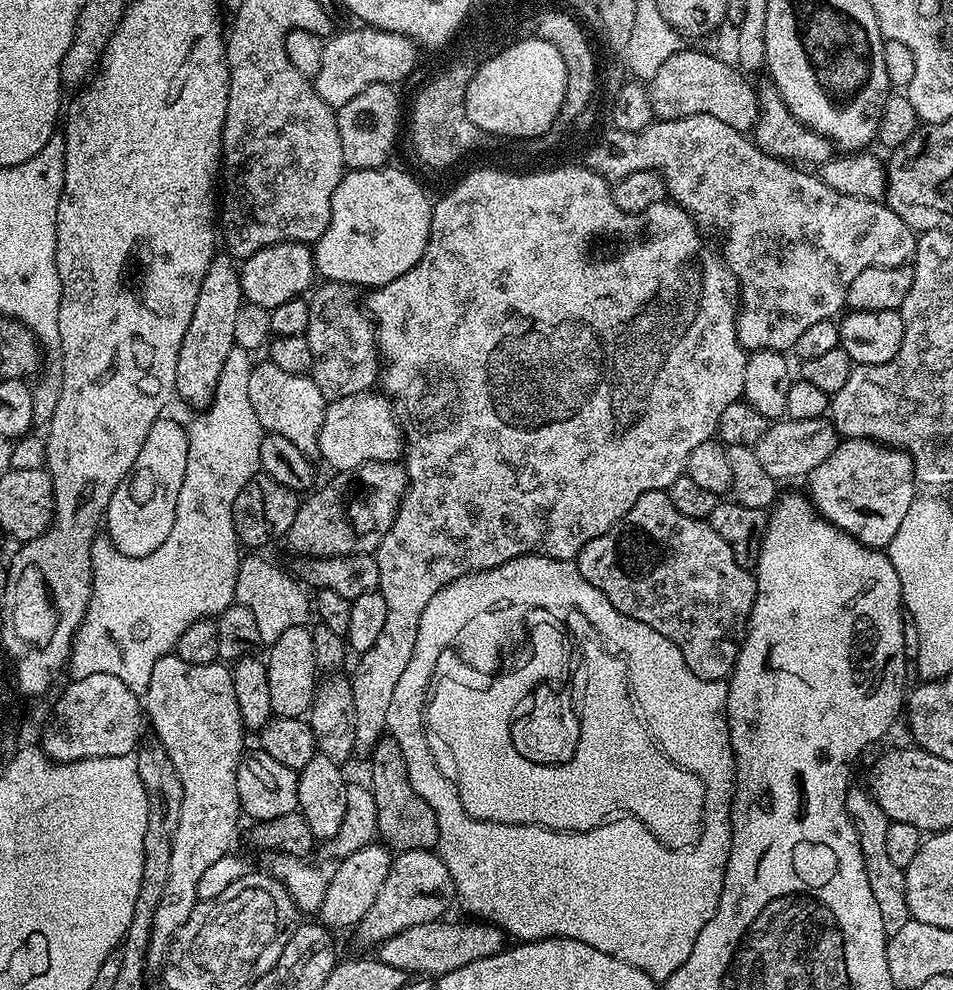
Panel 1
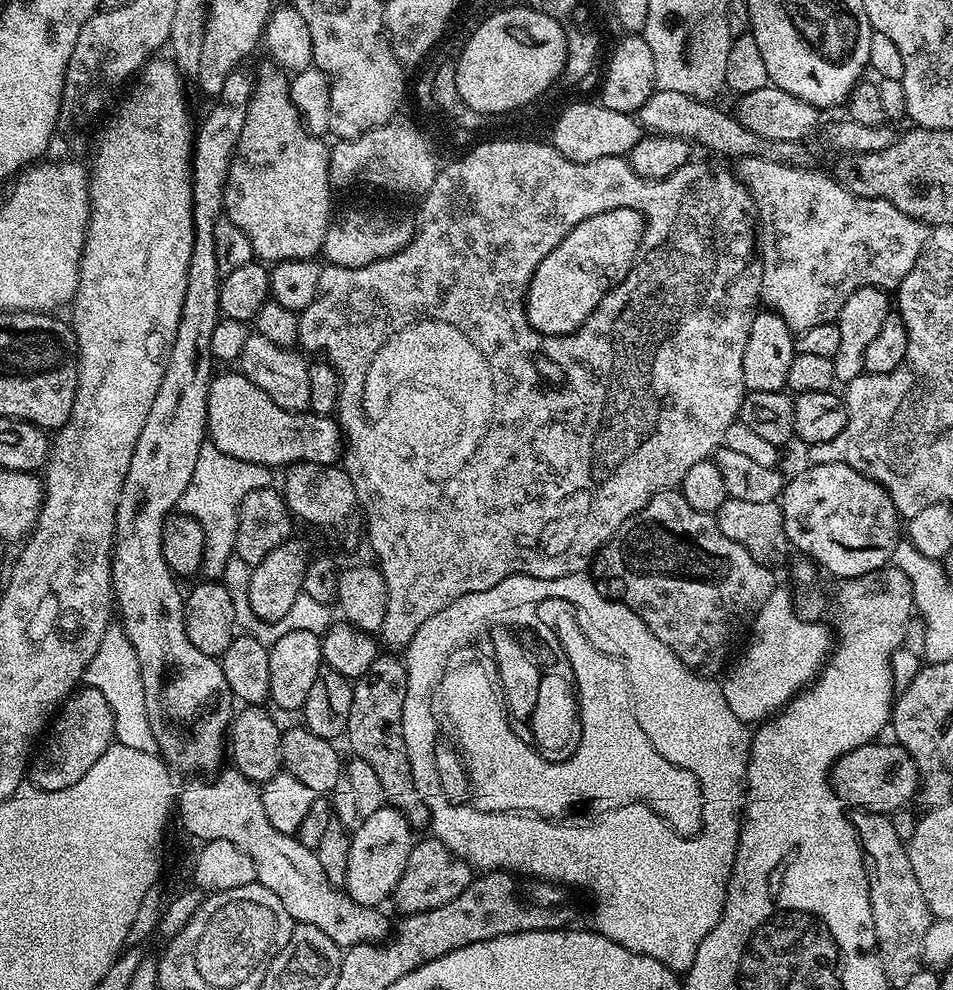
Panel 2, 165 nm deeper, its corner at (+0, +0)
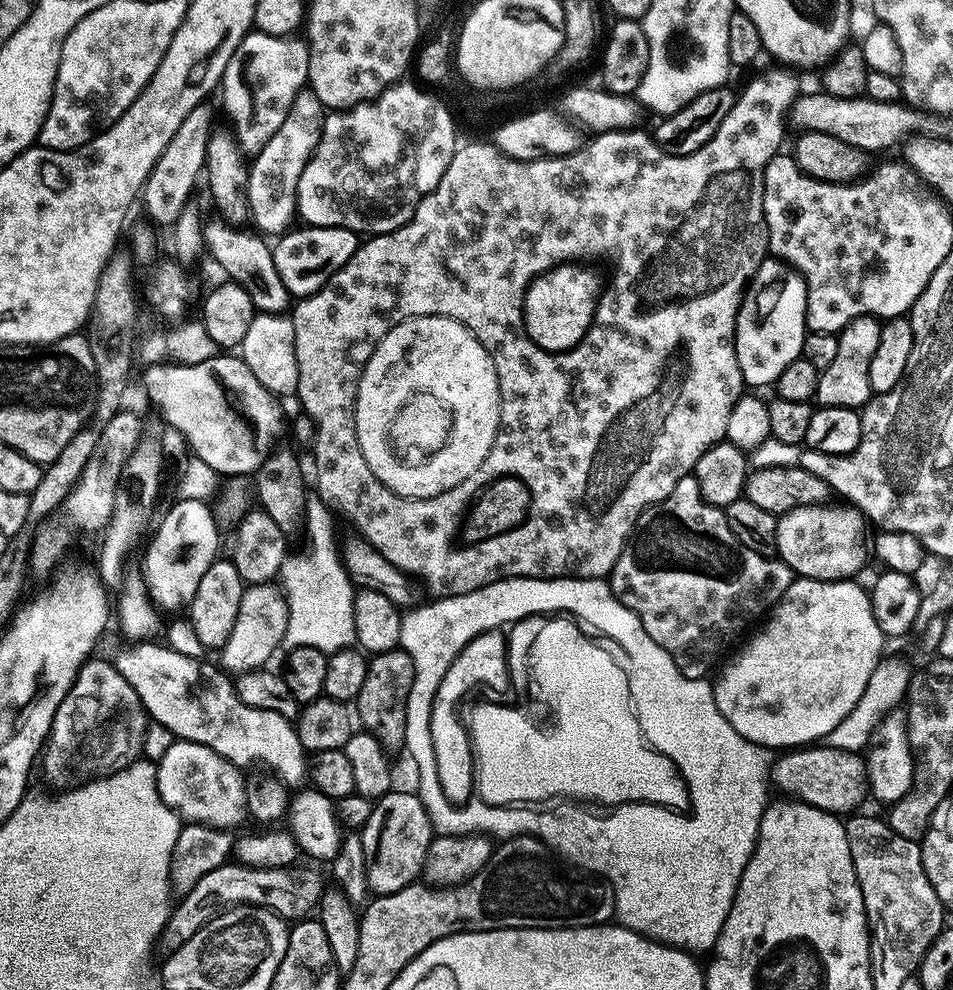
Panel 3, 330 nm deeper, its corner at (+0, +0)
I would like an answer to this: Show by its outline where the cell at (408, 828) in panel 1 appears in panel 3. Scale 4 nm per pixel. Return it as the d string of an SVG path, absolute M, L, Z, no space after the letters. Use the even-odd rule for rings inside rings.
M399 647L388 652L377 652L368 661L366 682L362 682L362 690L356 695L354 712L362 723L363 731L369 732L384 747L384 751L395 754L405 747L406 710L410 698L410 686L414 686L414 662L410 654Z

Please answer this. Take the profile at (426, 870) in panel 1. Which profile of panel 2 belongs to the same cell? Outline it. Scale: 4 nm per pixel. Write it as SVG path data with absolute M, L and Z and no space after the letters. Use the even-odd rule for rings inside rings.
M437 838L430 840L417 839L410 850L410 858L406 862L406 870L398 882L394 893L396 908L400 914L409 912L425 912L438 906L446 906L446 902L454 902L470 886L474 879L474 869L465 860L457 860L452 851Z

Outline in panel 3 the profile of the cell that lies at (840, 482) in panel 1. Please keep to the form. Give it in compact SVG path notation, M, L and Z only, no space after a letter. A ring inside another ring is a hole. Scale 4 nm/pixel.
M844 502L810 504L791 508L776 522L776 556L797 577L805 580L847 580L870 560L870 548L864 545L869 525L865 513Z

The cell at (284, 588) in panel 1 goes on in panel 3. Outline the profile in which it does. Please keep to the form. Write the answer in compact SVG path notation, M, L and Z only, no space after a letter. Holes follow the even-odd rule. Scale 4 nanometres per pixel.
M324 532L320 536L320 556L289 555L280 567L282 591L288 597L288 625L283 647L291 650L310 646L325 654L338 652L356 644L354 630L354 581L344 569L338 544Z

